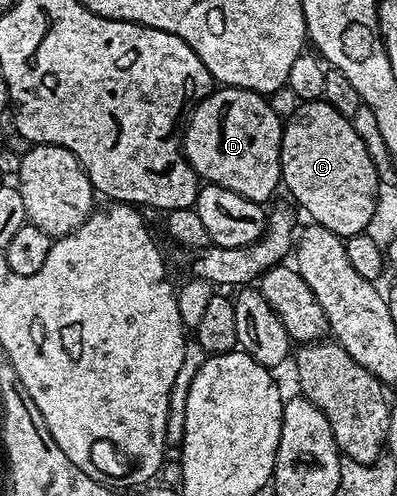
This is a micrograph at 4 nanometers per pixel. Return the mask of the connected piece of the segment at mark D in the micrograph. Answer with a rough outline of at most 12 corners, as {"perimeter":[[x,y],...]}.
{"perimeter":[[221,86],[182,131],[205,184],[261,205],[284,128],[257,91]]}

